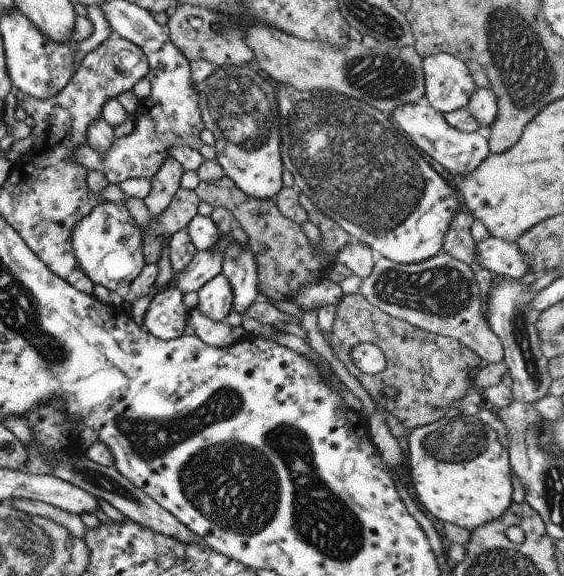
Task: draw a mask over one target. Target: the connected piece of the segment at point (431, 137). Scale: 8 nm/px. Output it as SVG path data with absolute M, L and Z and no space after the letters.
M424 96L420 97L420 100L416 101L416 103L398 105L390 111L389 116L395 121L396 126L402 129L401 131L405 135L410 137L410 141L413 141L420 151L424 151L436 163L444 167L450 175L466 177L468 173L472 173L490 154L487 147L487 138L484 133L479 131L466 133L446 125L443 114L434 111L428 105Z

